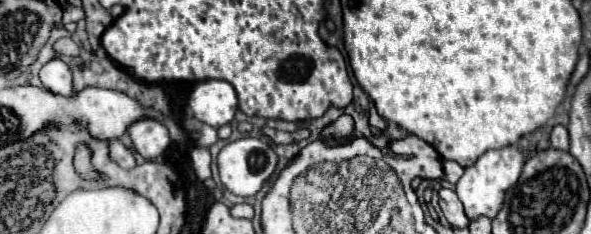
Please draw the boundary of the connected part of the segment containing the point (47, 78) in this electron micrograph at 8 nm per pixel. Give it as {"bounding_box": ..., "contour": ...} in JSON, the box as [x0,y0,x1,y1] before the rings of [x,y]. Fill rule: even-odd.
{"bounding_box":[40,59,72,95],"contour":[[[50,59],[40,69],[40,81],[48,91],[60,95],[72,95],[72,71],[62,59]]]}

